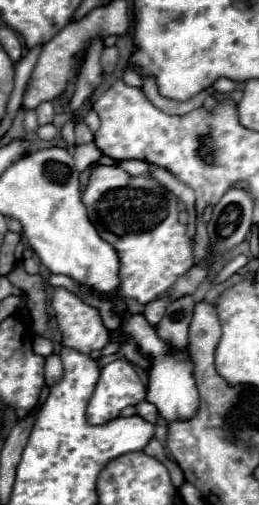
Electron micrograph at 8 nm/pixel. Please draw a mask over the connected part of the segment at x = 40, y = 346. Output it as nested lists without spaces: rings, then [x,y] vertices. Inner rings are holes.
[[[37,336],[35,340],[33,340],[33,350],[37,352],[37,354],[41,354],[41,356],[49,356],[51,352],[53,352],[53,344],[51,344],[51,340],[47,340],[47,338],[43,338],[43,336]]]

